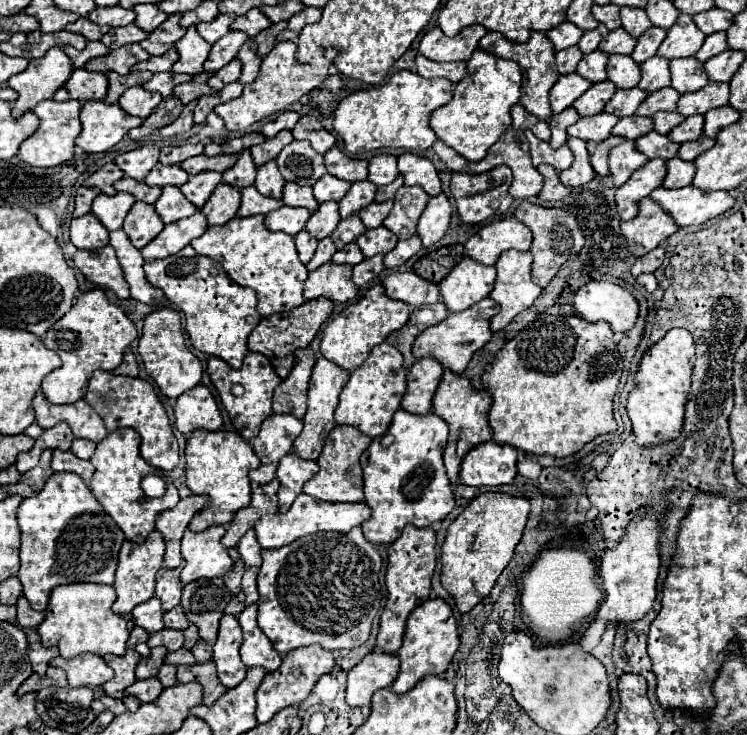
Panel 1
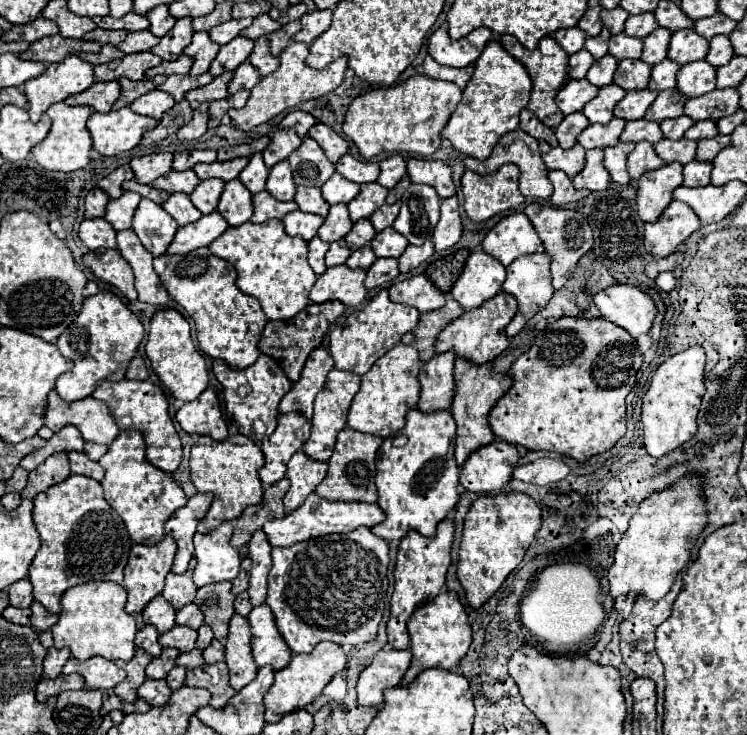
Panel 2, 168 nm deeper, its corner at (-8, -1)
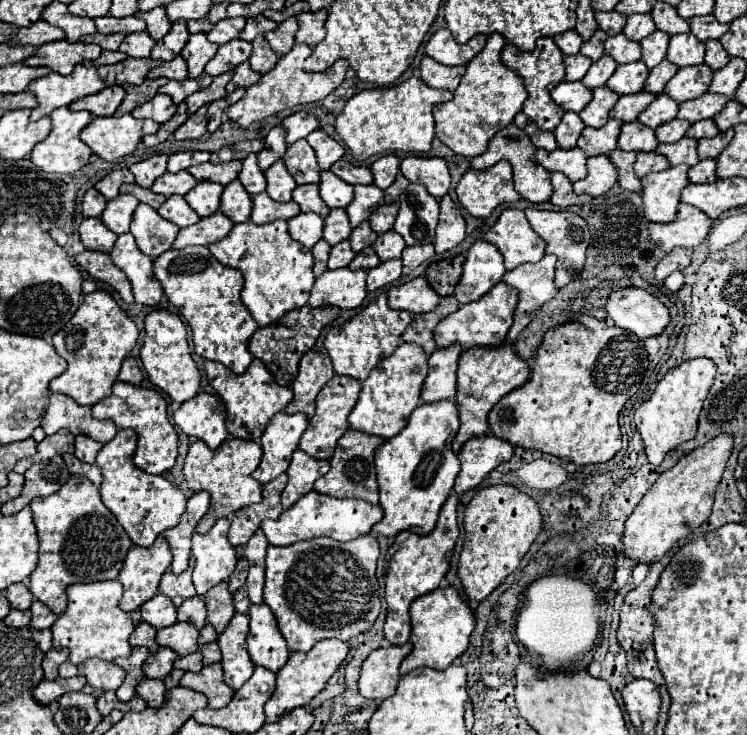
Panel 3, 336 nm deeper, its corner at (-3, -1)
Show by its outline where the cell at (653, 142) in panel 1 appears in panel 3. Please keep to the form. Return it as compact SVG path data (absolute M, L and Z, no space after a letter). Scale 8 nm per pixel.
M683 137L681 141L671 143L671 145L659 145L655 151L659 155L665 155L671 165L681 165L681 163L685 163L685 165L697 165L699 163L699 157L697 157L697 139Z

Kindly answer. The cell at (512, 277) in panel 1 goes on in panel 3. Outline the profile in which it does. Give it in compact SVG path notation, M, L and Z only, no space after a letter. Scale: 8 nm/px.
M545 255L541 261L533 265L519 265L503 275L503 283L519 291L515 321L507 335L509 341L515 341L517 335L533 319L533 313L557 295L559 289L555 285L555 261L555 255Z

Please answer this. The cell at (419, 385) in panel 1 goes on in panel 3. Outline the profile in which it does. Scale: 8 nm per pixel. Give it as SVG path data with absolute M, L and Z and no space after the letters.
M455 343L447 349L437 349L429 357L429 375L425 379L421 399L425 403L435 403L441 399L455 401L457 393L457 363L461 355L461 345Z

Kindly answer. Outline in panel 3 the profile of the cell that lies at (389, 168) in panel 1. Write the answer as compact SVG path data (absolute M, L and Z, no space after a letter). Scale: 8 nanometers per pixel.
M383 155L371 165L371 171L373 171L373 177L375 177L375 185L379 189L387 189L395 181L395 177L399 173L399 163L401 161L399 161L397 155Z

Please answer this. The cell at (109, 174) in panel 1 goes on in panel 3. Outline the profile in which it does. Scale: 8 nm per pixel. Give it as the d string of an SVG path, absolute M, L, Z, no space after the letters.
M119 169L119 171L113 171L109 173L107 177L103 177L95 187L97 191L105 197L105 199L115 199L119 195L119 187L121 183L133 183L133 175L129 173L129 169Z

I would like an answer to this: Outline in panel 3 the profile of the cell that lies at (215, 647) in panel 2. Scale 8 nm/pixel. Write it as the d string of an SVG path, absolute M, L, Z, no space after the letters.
M217 643L203 645L201 647L201 653L203 653L203 665L211 665L211 663L221 661L221 651L219 651L219 645Z

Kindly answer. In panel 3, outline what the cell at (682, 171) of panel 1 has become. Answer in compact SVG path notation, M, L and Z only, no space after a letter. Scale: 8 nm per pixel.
M701 159L697 165L689 169L689 181L691 183L711 183L717 179L715 175L717 159Z

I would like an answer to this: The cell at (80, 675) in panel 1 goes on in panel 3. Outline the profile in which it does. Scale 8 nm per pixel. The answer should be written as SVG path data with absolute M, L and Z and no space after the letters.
M87 659L79 665L65 661L59 667L59 675L65 679L83 675L91 687L103 689L103 691L109 691L109 689L115 691L125 679L125 671L121 667L117 667L111 661L99 661L99 659Z

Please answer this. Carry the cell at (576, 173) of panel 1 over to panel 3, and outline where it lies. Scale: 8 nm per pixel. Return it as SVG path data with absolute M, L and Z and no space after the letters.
M603 155L589 157L587 159L587 171L589 171L589 175L583 181L573 183L573 189L577 193L589 193L593 197L607 193L619 177L615 165L609 161L609 157L603 157Z

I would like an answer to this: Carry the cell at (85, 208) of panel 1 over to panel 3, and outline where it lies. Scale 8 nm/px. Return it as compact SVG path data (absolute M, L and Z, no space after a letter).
M89 189L83 197L83 215L85 217L101 217L105 209L105 197L97 189Z

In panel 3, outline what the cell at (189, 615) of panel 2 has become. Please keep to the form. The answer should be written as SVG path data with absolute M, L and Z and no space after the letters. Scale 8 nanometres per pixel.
M193 597L183 601L183 605L177 609L177 621L189 621L197 629L201 629L207 623L207 611L203 597Z

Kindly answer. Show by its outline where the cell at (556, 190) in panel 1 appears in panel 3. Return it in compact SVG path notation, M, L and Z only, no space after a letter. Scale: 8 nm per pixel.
M553 173L553 195L551 203L557 207L569 207L569 205L585 205L591 201L591 195L577 195L573 191L573 183L563 173Z

